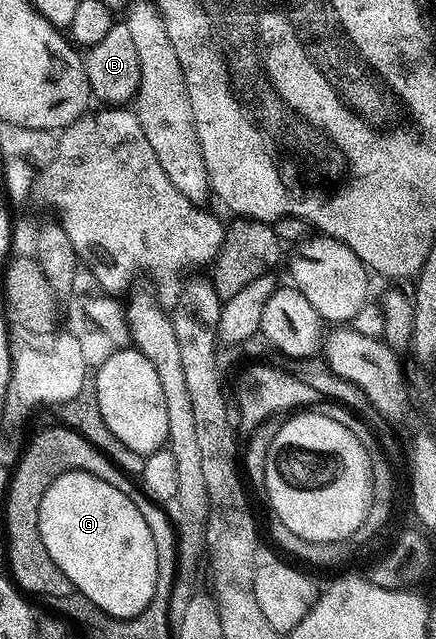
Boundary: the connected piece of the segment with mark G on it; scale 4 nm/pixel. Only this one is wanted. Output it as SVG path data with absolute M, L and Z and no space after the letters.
M66 471L49 485L49 489L45 489L39 499L39 528L41 541L45 541L45 549L49 549L49 557L57 561L68 584L93 601L104 614L135 619L151 604L157 589L157 549L153 545L153 536L149 534L149 525L145 525L145 517L141 517L137 505L133 505L121 489L84 471Z

